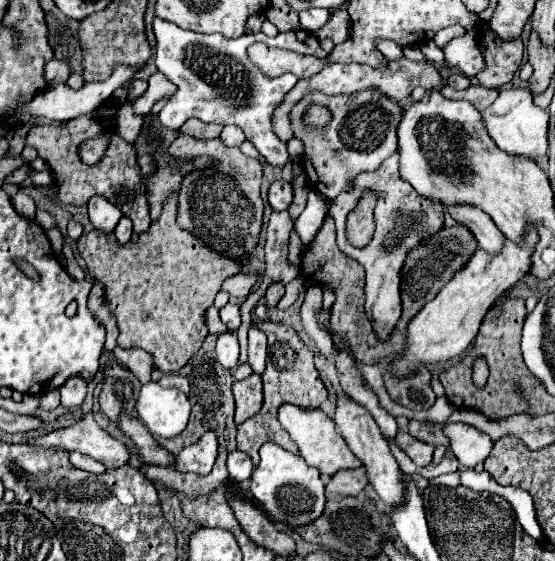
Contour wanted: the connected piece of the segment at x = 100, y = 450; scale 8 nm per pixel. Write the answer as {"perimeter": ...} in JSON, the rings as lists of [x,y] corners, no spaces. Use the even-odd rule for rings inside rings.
{"perimeter":[[[92,411],[86,418],[74,426],[50,432],[46,436],[38,436],[30,440],[32,446],[50,446],[50,448],[64,448],[68,452],[80,450],[94,460],[102,462],[106,468],[120,468],[130,460],[130,448],[102,430],[92,417]]]}

